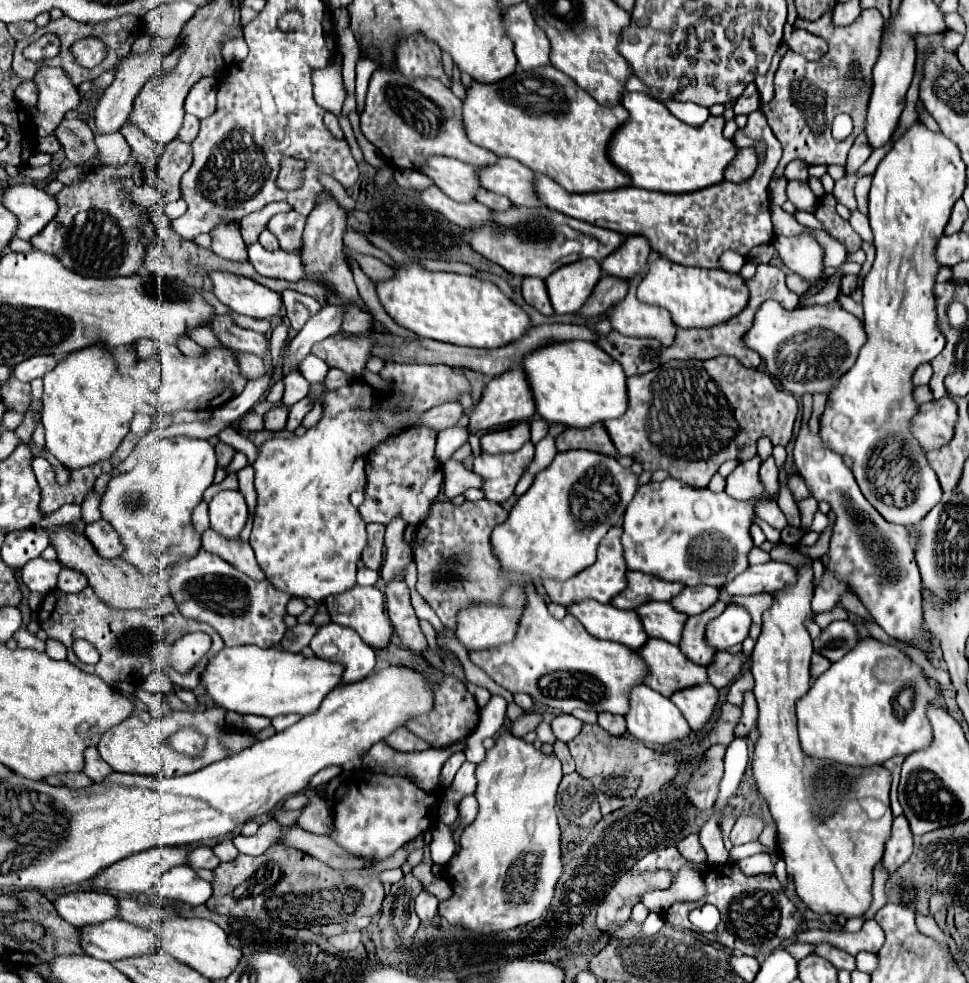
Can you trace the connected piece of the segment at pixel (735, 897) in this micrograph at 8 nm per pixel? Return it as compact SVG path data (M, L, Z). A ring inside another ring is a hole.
M666 847L660 851L648 853L644 859L640 859L632 866L632 873L668 869L672 873L672 881L674 881L678 871L686 865L702 875L704 885L706 885L706 895L694 903L684 903L684 901L674 903L664 913L666 923L670 923L674 927L682 927L682 929L692 929L692 923L688 921L688 913L702 903L712 903L714 907L718 907L722 919L720 919L720 925L712 933L706 933L706 939L716 941L732 951L754 955L754 957L770 955L774 949L782 947L784 941L794 939L796 933L800 931L802 911L798 909L798 905L792 899L788 899L784 895L784 891L780 891L782 885L778 883L778 879L774 875L748 877L740 871L740 867L736 863L726 863L726 865L716 865L716 867L714 865L708 867L708 863L690 863L690 861L684 861L684 857L676 851L676 847Z

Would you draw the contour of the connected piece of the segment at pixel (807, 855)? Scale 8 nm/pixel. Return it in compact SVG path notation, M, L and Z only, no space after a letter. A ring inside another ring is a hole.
M800 565L796 567L796 583L794 585L786 585L784 589L772 593L774 601L772 601L772 607L764 613L762 617L762 633L756 641L756 647L754 647L754 653L752 653L752 665L750 665L750 671L754 675L754 695L756 695L756 701L758 701L758 729L760 729L760 739L756 743L756 749L754 749L754 755L752 755L752 773L754 773L754 779L758 783L758 791L760 795L768 801L768 807L770 807L770 813L772 817L776 819L778 823L778 849L782 853L782 859L786 861L786 871L788 871L788 877L792 875L792 881L796 885L796 893L798 897L802 899L802 903L812 909L814 913L818 915L824 915L824 913L832 913L832 915L840 915L844 913L846 917L862 917L864 911L870 907L870 901L872 901L872 873L874 873L874 867L876 863L882 859L882 853L884 853L884 845L890 837L890 827L892 827L892 811L890 811L890 801L888 801L888 793L890 793L890 771L884 769L882 765L878 767L870 767L870 769L860 769L860 767L846 767L846 765L838 765L838 763L832 763L832 767L828 767L826 761L818 761L818 759L812 759L812 757L804 757L802 749L800 749L800 741L798 741L798 731L796 731L796 701L810 689L810 659L812 659L812 639L808 635L808 629L806 629L806 623L808 621L814 621L814 613L812 613L812 607L810 607L810 601L812 601L812 591L814 591L814 573L812 573L812 567L810 565ZM872 797L872 799L878 799L886 805L886 813L878 819L870 819L868 813L866 813L866 807L864 807L864 801Z

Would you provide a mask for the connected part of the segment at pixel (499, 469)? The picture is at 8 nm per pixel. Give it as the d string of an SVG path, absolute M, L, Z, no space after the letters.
M532 441L526 442L523 447L514 453L480 453L474 457L472 471L482 477L482 491L488 501L504 503L514 495L514 487L522 477L526 465L534 457L535 446Z

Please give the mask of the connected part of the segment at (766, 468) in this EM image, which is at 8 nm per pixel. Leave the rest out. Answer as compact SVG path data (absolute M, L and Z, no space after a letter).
M768 457L762 463L762 467L760 467L760 481L762 481L762 485L764 485L768 495L778 491L778 467L776 467L776 461L772 457Z

